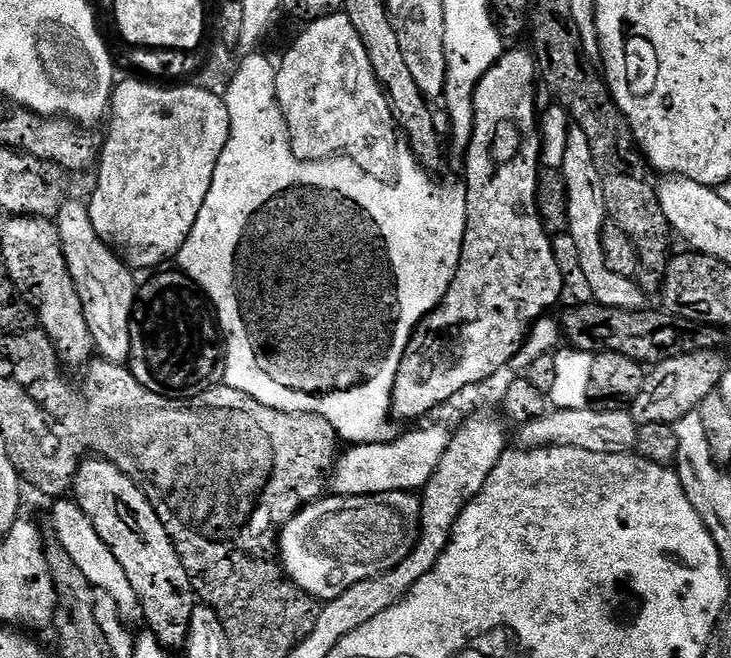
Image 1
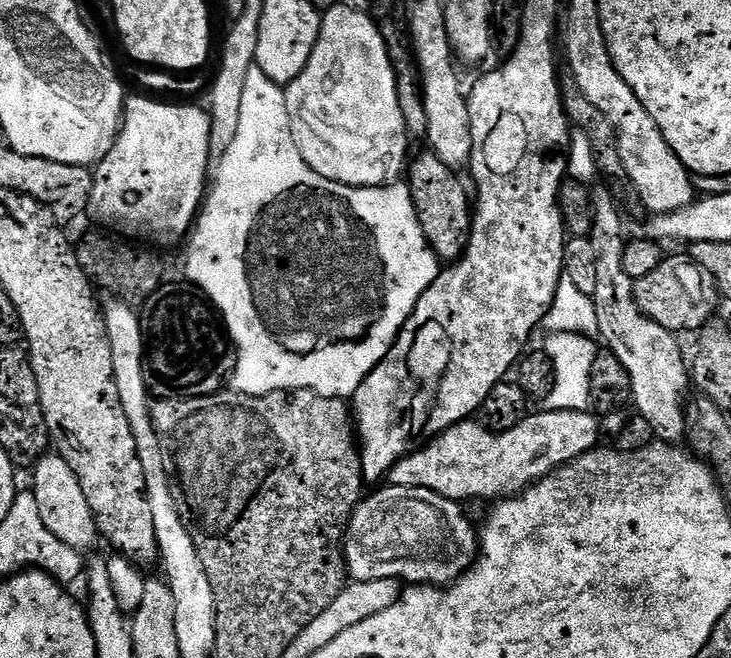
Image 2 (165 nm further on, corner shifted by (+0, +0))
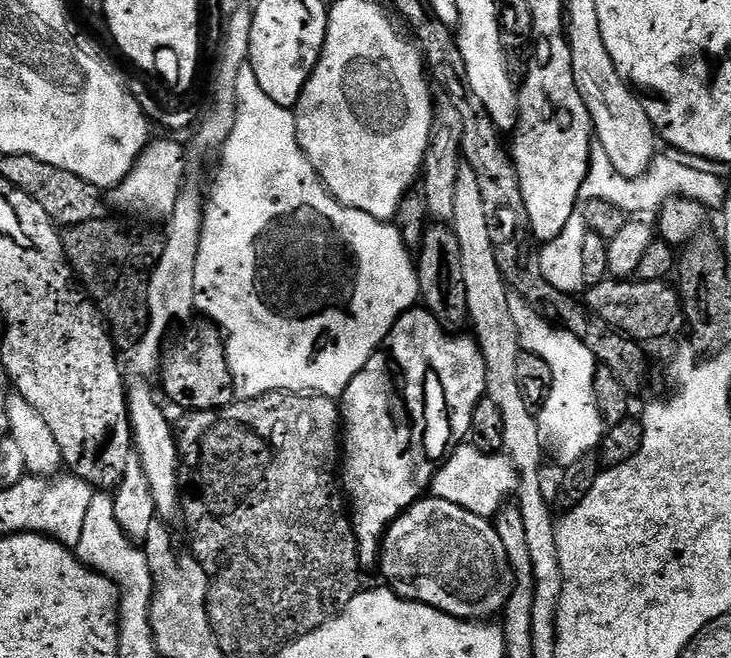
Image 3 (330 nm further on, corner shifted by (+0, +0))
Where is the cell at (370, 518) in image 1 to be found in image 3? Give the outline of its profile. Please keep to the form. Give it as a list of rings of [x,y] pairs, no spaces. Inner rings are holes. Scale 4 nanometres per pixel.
[[[431,494],[417,500],[390,525],[380,546],[379,568],[388,583],[385,585],[397,596],[415,600],[425,608],[437,608],[457,622],[484,622],[495,612],[496,615],[503,613],[514,587],[506,546],[502,546],[502,538],[498,538],[495,523],[487,516],[479,516]]]

